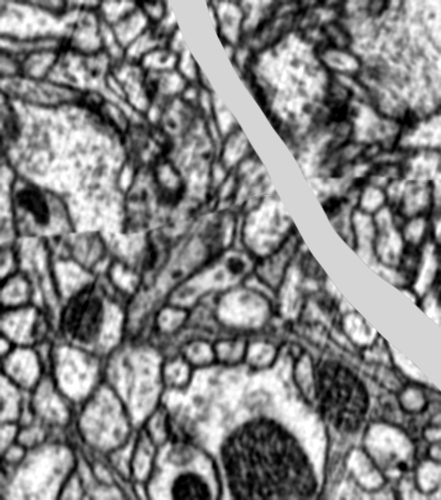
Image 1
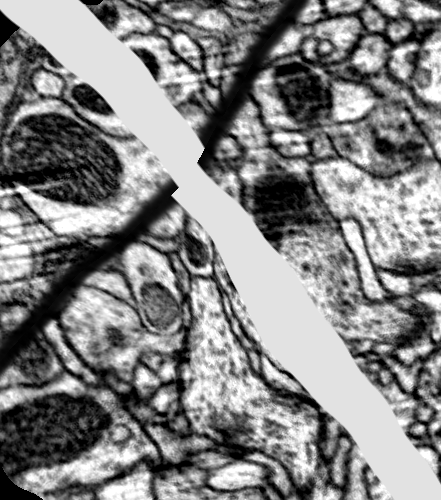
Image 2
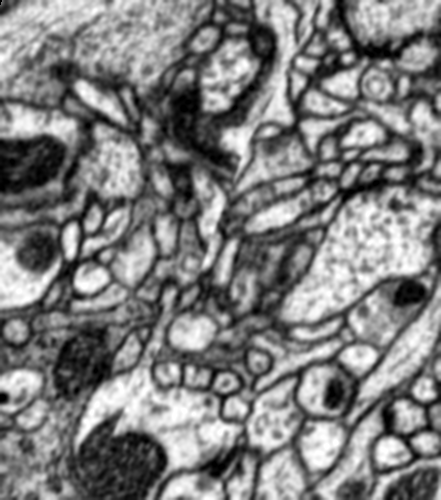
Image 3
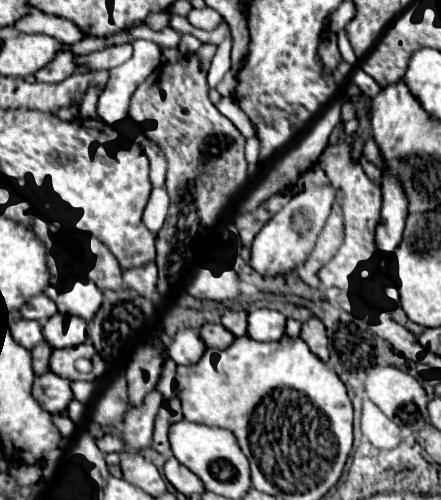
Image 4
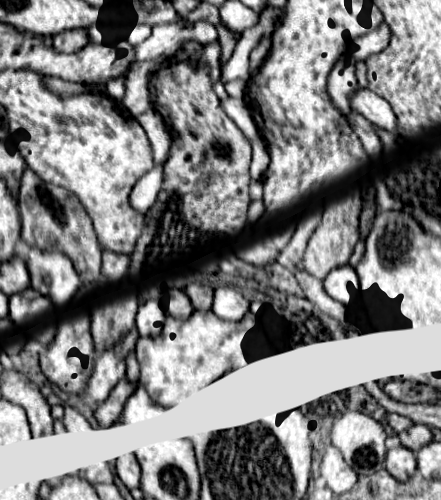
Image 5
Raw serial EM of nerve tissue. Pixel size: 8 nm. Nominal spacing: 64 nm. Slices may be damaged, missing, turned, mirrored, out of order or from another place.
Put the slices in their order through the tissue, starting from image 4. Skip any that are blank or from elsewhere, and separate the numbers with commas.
4, 5, 2, 1, 3

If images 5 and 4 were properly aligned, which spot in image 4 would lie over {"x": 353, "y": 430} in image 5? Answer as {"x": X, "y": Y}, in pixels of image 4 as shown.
{"x": 394, "y": 389}

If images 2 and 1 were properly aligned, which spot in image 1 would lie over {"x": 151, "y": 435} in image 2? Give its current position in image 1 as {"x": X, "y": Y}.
{"x": 396, "y": 154}

